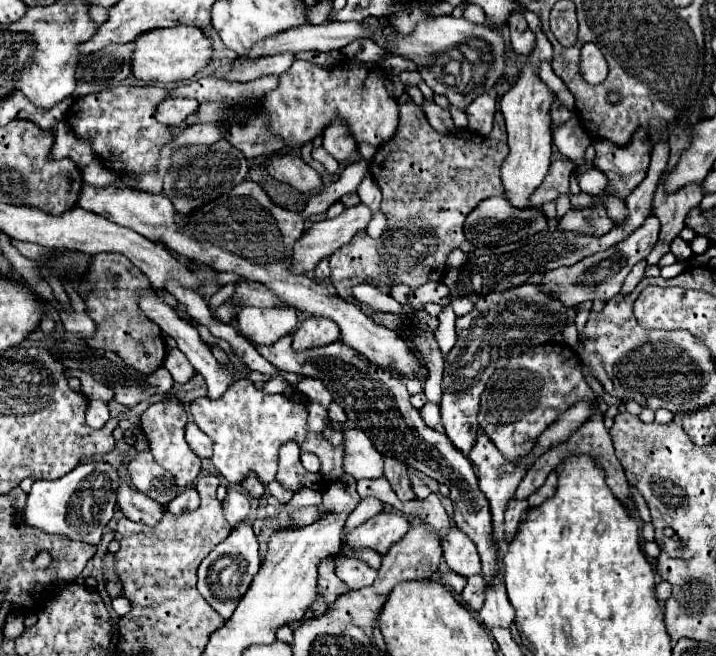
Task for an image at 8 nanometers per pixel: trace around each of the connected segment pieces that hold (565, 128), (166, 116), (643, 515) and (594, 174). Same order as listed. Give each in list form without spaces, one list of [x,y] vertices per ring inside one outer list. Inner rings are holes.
[[[575,118],[575,122],[567,122],[553,128],[553,144],[559,148],[561,154],[565,154],[567,158],[575,160],[577,166],[581,166],[585,148],[591,144],[591,140],[583,126],[579,124],[579,120]]]
[[[169,98],[169,100],[163,100],[159,106],[157,106],[157,114],[155,118],[161,122],[161,124],[167,124],[167,126],[181,126],[187,116],[191,116],[193,112],[197,112],[199,104],[197,100],[187,100],[187,98]]]
[[[630,485],[630,489],[633,493],[633,499],[640,518],[644,523],[651,522],[650,512],[644,498],[640,495],[635,487]]]
[[[577,168],[577,180],[579,180],[579,186],[583,192],[587,194],[601,194],[607,180],[605,176],[597,170],[597,168]]]

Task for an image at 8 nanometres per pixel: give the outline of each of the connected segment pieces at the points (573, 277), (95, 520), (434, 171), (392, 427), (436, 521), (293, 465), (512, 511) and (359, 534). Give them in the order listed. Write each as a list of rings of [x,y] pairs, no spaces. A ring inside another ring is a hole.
[[[649,216],[643,226],[639,226],[629,238],[625,238],[623,242],[603,250],[603,252],[597,252],[589,258],[583,258],[579,260],[577,264],[573,266],[561,266],[557,270],[549,270],[545,274],[545,278],[541,280],[543,284],[543,290],[545,292],[551,292],[551,294],[557,294],[559,300],[563,304],[579,304],[579,302],[585,302],[585,300],[603,300],[603,302],[609,302],[613,296],[619,294],[619,288],[623,284],[623,280],[627,278],[627,274],[631,272],[631,268],[639,262],[639,260],[645,260],[651,252],[651,248],[655,246],[657,238],[659,238],[659,220],[657,216]]]
[[[87,460],[59,480],[35,480],[23,508],[23,522],[47,534],[67,536],[87,544],[99,544],[107,522],[115,512],[117,470],[109,462]]]
[[[413,102],[403,104],[399,112],[401,112],[399,130],[389,142],[379,146],[377,154],[371,160],[371,174],[383,192],[381,212],[389,220],[387,228],[377,240],[373,240],[367,232],[357,232],[357,236],[353,236],[353,240],[347,246],[339,248],[329,258],[331,280],[337,294],[353,304],[359,304],[361,310],[367,314],[371,314],[373,308],[357,302],[351,296],[351,286],[361,284],[365,280],[377,280],[381,282],[383,292],[389,292],[391,286],[397,282],[405,282],[411,288],[417,288],[429,280],[441,280],[447,270],[445,266],[447,254],[455,248],[465,246],[463,222],[467,214],[489,196],[505,196],[505,188],[501,182],[501,164],[507,156],[507,144],[477,136],[471,130],[455,132],[451,136],[439,134],[437,130],[431,128],[429,120],[425,120],[425,114]]]
[[[285,334],[275,344],[269,346],[253,344],[253,346],[265,360],[269,360],[273,366],[277,366],[283,372],[289,372],[291,376],[309,376],[323,380],[325,388],[329,388],[333,400],[345,410],[347,418],[353,420],[357,428],[369,436],[373,446],[383,456],[397,458],[399,462],[409,464],[415,470],[421,470],[429,478],[447,484],[451,488],[451,500],[455,506],[455,524],[475,542],[483,564],[481,574],[487,582],[491,580],[495,568],[495,548],[491,540],[489,502],[485,500],[485,494],[477,486],[473,462],[451,444],[445,432],[437,432],[425,426],[419,410],[413,408],[409,402],[409,392],[405,384],[397,376],[391,376],[389,372],[383,372],[373,364],[365,362],[365,358],[359,352],[345,346],[343,342],[333,342],[323,348],[295,352],[291,348],[291,334]],[[307,364],[315,366],[315,374],[305,374]]]
[[[436,493],[429,494],[425,500],[411,500],[411,502],[395,502],[395,508],[403,514],[415,514],[427,524],[431,524],[437,530],[449,530],[451,522],[445,508],[441,506],[441,499]]]
[[[293,442],[281,446],[281,450],[279,450],[279,472],[277,472],[277,480],[283,486],[291,488],[293,492],[299,490],[299,488],[303,488],[303,486],[315,488],[315,490],[321,488],[317,484],[317,482],[321,482],[321,476],[305,472],[305,468],[301,466],[301,460],[299,460],[299,448]]]
[[[513,498],[513,500],[509,502],[507,512],[505,512],[505,534],[509,536],[509,540],[511,540],[513,534],[517,532],[519,522],[521,522],[521,516],[523,516],[523,512],[525,512],[527,508],[529,508],[529,506],[527,506],[527,500],[517,500],[517,498]]]
[[[381,512],[373,518],[369,518],[365,524],[355,528],[349,536],[343,540],[351,548],[375,548],[379,554],[385,554],[391,544],[395,544],[405,532],[409,530],[409,522],[403,518],[403,514],[387,514]]]

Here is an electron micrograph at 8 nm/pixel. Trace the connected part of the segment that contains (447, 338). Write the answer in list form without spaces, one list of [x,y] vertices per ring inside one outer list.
[[[445,306],[443,312],[437,318],[439,318],[439,326],[437,326],[437,330],[433,334],[437,338],[437,344],[439,344],[441,354],[445,358],[449,354],[449,350],[453,348],[455,340],[457,340],[457,336],[455,336],[455,320],[457,320],[457,316],[451,310],[451,306]]]

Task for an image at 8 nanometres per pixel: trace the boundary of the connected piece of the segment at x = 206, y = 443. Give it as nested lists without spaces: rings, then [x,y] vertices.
[[[193,422],[187,424],[185,438],[187,438],[187,444],[191,446],[191,450],[199,458],[211,458],[211,454],[213,454],[213,442],[211,442],[211,438],[205,432],[201,432],[197,428],[197,424],[193,424]]]

